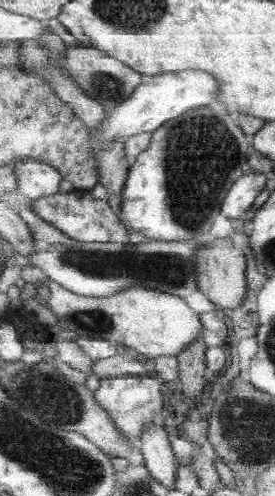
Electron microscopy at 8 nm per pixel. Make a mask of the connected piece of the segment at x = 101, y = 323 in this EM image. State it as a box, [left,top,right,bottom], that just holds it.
[42,280,204,360]

